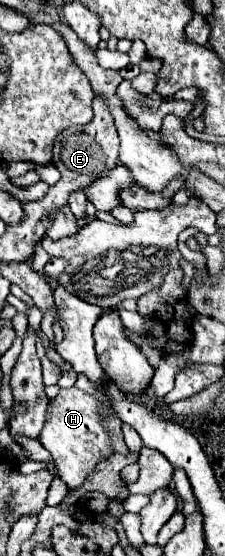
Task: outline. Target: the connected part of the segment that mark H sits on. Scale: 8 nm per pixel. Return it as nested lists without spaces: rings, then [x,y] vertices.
[[[63,388],[57,398],[53,400],[51,418],[45,422],[45,428],[41,430],[41,444],[51,452],[57,470],[61,474],[61,480],[71,488],[81,488],[89,476],[95,472],[95,466],[113,454],[127,456],[129,450],[123,442],[121,424],[117,414],[97,402],[93,396],[81,392],[79,388]]]

